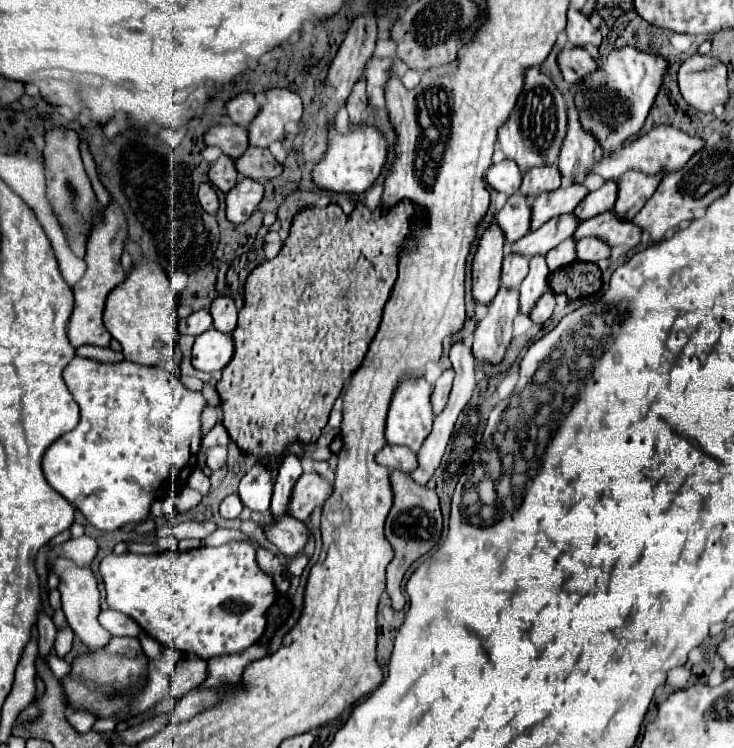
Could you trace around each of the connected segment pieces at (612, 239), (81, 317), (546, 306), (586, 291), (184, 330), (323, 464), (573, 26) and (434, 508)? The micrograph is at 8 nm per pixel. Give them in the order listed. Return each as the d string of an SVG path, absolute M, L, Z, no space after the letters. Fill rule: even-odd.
M608 210L590 220L584 220L584 224L580 224L580 230L576 230L574 238L580 240L584 236L600 236L602 240L608 240L608 244L612 244L612 248L620 246L620 244L634 248L642 240L642 228L630 220L618 218L612 210Z
M112 202L108 208L104 208L102 212L102 222L96 224L96 228L92 230L90 242L88 242L88 252L86 252L86 274L74 284L74 312L68 324L68 340L74 348L80 348L84 344L92 344L92 346L102 346L106 348L112 340L110 332L104 328L102 324L102 314L104 314L104 306L106 306L106 298L108 294L124 282L126 272L120 266L120 256L122 256L122 242L128 234L126 228L126 216L122 212L122 208L118 208L116 202Z
M544 292L544 296L540 296L540 300L538 300L538 302L534 304L534 308L530 310L532 322L536 322L536 324L546 322L546 320L552 316L554 306L556 306L556 302L554 302L554 292Z
M572 262L552 274L552 288L564 292L570 298L584 298L600 290L600 268L592 262Z
M198 310L192 312L186 320L180 320L180 334L190 334L190 336L200 336L212 326L212 318L208 310Z
M314 461L313 462L314 470L322 475L326 481L332 483L335 478L335 471L333 471L327 461Z
M568 10L568 26L566 26L566 36L572 46L586 48L588 44L594 48L600 48L602 34L590 24L590 20L576 10Z
M394 470L390 474L390 482L392 482L392 492L394 492L394 504L392 504L392 510L386 518L386 528L384 528L384 534L388 538L388 542L392 544L392 550L394 550L394 560L392 564L388 566L388 586L386 586L386 592L392 600L392 608L394 610L402 610L406 600L402 596L402 578L406 574L406 570L420 558L424 556L426 552L430 552L440 536L442 536L442 512L440 512L440 502L438 502L438 494L426 486L420 486L412 480L410 474L404 474L400 470Z

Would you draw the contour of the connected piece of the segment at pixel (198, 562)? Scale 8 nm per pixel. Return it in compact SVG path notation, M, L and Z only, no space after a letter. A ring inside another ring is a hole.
M230 540L222 546L200 546L196 550L176 554L108 554L100 562L100 574L104 578L106 600L112 610L134 618L154 640L180 652L192 652L204 660L250 648L262 636L266 628L266 610L278 596L274 578L260 570L256 562L256 548L250 540Z

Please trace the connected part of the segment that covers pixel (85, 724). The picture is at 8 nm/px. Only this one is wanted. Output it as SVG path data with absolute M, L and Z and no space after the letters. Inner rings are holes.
M74 710L74 712L68 712L68 720L72 722L72 726L78 732L88 732L88 730L92 730L92 726L96 722L96 714L90 710Z

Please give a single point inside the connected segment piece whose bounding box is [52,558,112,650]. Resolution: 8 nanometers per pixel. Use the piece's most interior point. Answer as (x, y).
(80, 598)

